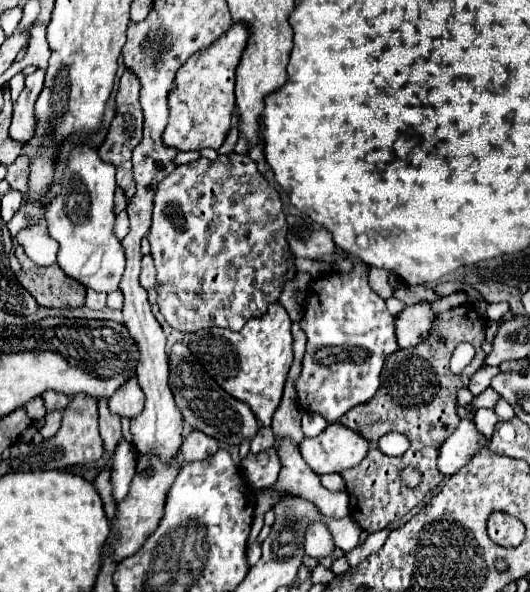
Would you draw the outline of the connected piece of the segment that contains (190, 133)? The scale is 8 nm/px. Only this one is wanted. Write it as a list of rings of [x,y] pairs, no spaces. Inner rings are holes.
[[[232,24],[232,28],[216,40],[206,50],[192,54],[184,68],[178,70],[174,90],[168,96],[170,118],[168,126],[162,134],[166,146],[174,146],[178,150],[202,150],[214,148],[218,150],[226,140],[232,128],[234,114],[234,74],[236,64],[240,62],[240,52],[244,52],[244,44],[248,42],[248,28],[244,24]]]

